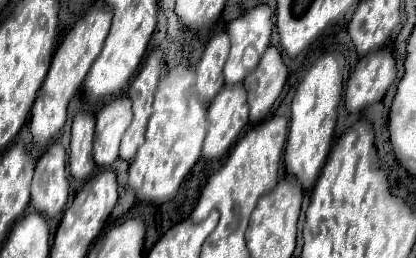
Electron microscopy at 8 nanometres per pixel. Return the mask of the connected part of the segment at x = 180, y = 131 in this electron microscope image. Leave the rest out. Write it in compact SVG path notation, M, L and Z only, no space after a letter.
M179 65L177 69L169 69L159 81L145 143L139 147L129 167L129 187L139 201L157 205L171 201L191 167L201 157L207 129L207 105L197 97L193 89L193 73L195 71L187 65Z

